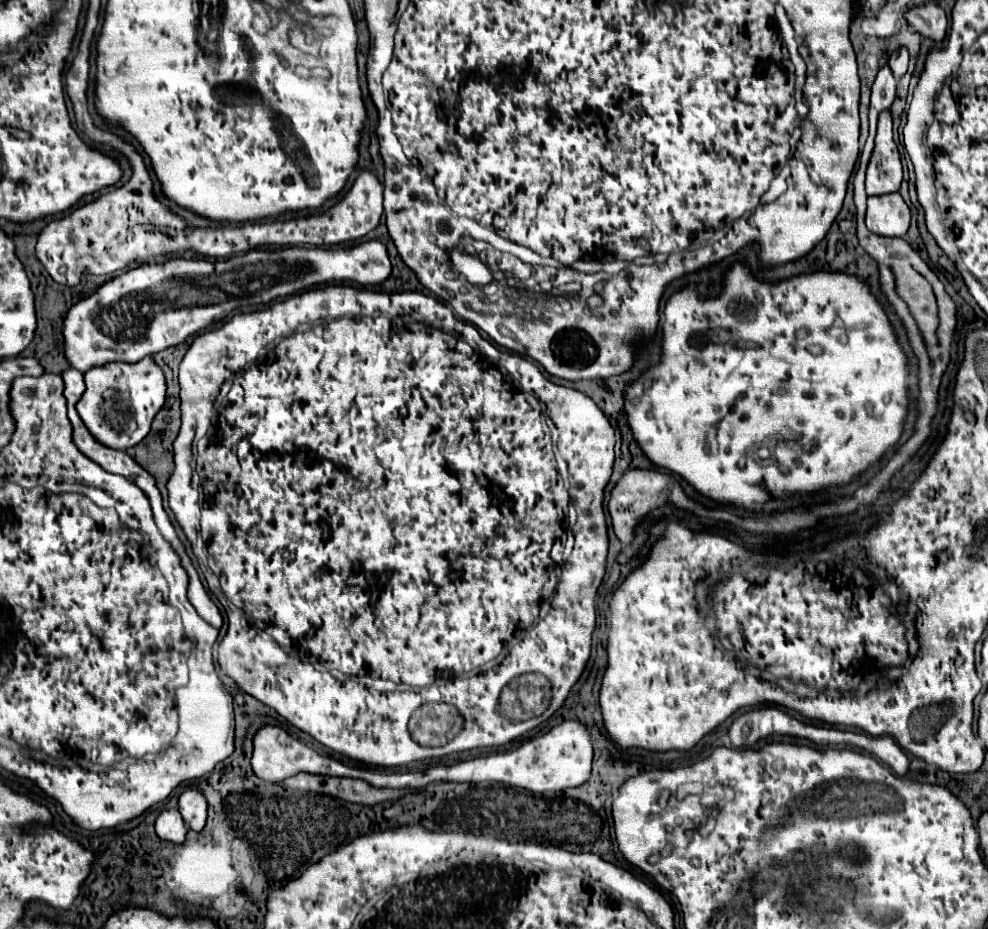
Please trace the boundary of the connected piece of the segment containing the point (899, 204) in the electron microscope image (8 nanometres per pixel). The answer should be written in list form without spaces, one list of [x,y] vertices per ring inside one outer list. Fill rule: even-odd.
[[[898,192],[870,196],[866,226],[880,236],[904,236],[910,228],[912,212]]]

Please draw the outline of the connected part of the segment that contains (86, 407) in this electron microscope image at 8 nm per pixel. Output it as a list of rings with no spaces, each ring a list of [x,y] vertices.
[[[144,358],[136,364],[112,362],[106,366],[96,366],[84,374],[84,380],[86,392],[76,404],[76,410],[90,434],[100,444],[114,450],[126,450],[142,442],[150,432],[152,418],[162,408],[166,396],[166,380],[154,360]]]

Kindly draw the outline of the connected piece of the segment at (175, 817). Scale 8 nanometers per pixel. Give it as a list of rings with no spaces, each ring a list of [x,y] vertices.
[[[176,808],[164,810],[156,820],[156,834],[162,840],[170,842],[184,842],[188,834],[188,826],[184,826],[184,818],[180,818],[180,812]]]

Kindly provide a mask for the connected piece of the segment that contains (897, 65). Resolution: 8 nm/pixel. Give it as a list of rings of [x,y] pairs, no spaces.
[[[898,48],[892,56],[890,56],[890,60],[888,60],[888,66],[892,68],[892,72],[894,72],[894,76],[896,78],[900,78],[900,76],[904,76],[906,74],[906,68],[908,68],[908,48]]]

